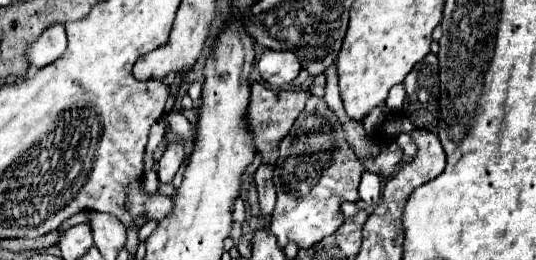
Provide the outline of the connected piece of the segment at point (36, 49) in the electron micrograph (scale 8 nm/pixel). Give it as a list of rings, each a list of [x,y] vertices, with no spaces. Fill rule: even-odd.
[[[59,23],[51,25],[31,45],[27,45],[25,61],[35,69],[45,67],[45,65],[53,63],[59,55],[63,55],[65,47],[67,47],[65,27]]]

